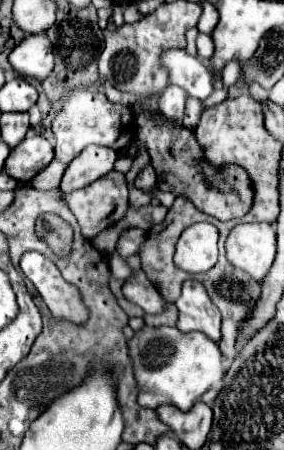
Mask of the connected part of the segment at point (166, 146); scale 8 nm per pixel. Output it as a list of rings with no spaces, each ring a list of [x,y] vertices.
[[[139,115],[135,119],[135,137],[145,145],[151,165],[157,171],[157,179],[163,183],[157,187],[159,191],[173,191],[175,195],[187,195],[197,209],[219,219],[231,221],[243,217],[253,203],[251,179],[239,165],[225,165],[221,171],[205,163],[203,151],[195,141],[193,131],[183,125],[171,125],[167,121],[151,121],[147,115]]]

